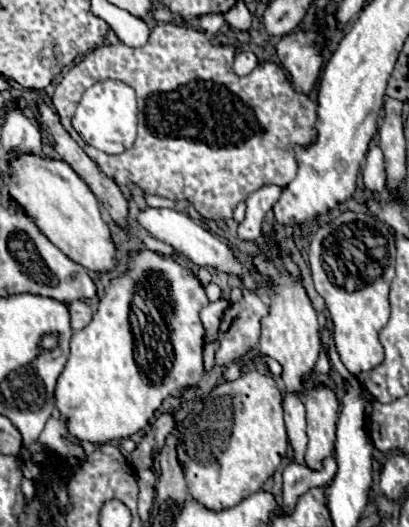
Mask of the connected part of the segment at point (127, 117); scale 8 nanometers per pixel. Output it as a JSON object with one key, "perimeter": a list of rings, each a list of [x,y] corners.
{"perimeter":[[[104,80],[84,92],[72,118],[72,126],[86,144],[106,154],[122,154],[130,150],[136,140],[136,114],[134,90],[122,80]]]}

